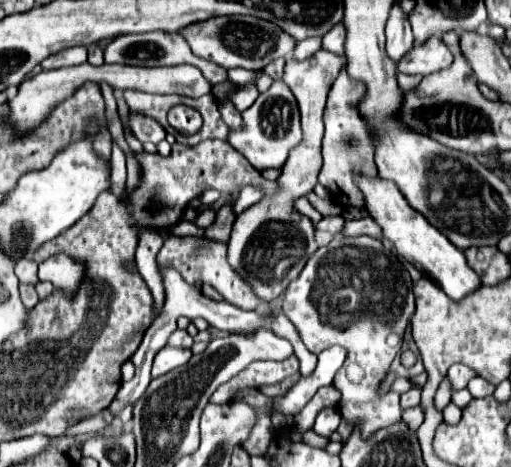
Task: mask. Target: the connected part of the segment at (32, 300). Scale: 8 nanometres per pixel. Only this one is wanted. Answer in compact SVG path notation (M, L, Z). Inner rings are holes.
M19 285L19 291L21 291L21 301L27 309L31 309L39 303L39 297L37 297L37 291L33 285Z

